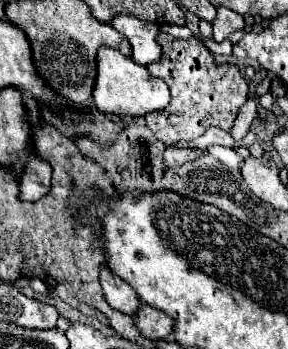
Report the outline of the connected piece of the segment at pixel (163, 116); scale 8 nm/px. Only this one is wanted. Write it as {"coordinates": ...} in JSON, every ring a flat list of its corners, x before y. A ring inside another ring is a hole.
{"coordinates":[[160,32,156,40,162,46,162,56,146,68,152,76,162,78,172,94,172,100,164,110,146,114,146,124,156,138,166,146,172,146,178,140,194,140,202,136,210,126,230,130,238,108,248,100,248,80,240,68,234,64,218,64,198,38,182,40]]}

